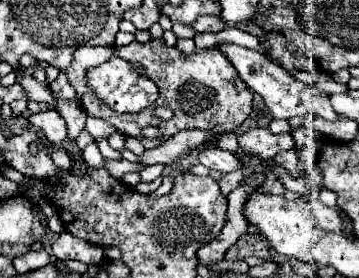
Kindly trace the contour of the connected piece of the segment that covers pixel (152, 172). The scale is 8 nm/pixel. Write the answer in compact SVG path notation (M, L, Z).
M152 165L152 167L144 167L144 169L140 171L142 181L154 181L154 179L158 179L158 177L164 173L164 167L166 167L166 165Z

